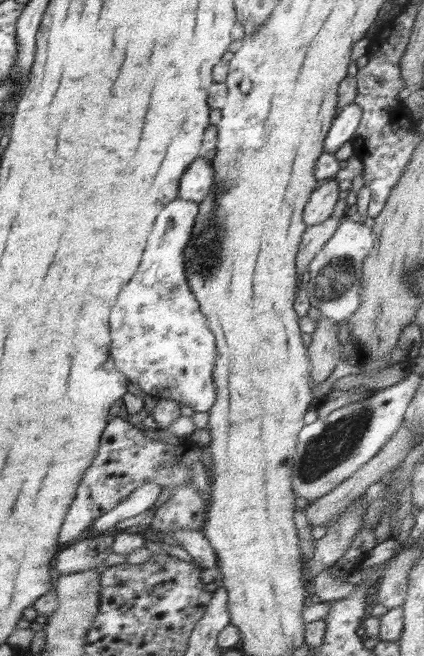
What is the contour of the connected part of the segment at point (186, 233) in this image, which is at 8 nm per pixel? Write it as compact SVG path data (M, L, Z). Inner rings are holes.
M176 199L156 218L152 236L144 250L144 258L134 272L132 280L118 294L116 304L110 310L110 354L116 368L123 372L132 384L158 399L178 401L190 406L195 412L208 412L216 402L216 387L213 381L216 340L209 330L206 315L190 290L184 272L184 249L192 237L194 220L198 215L198 203Z

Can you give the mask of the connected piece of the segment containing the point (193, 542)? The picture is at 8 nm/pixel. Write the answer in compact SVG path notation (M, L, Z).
M178 529L167 534L170 542L177 544L187 550L196 564L204 569L217 570L217 556L214 548L210 546L208 539L202 531L191 531L190 529Z

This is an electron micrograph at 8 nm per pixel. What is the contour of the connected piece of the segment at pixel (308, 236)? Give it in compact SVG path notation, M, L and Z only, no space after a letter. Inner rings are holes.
M331 217L322 224L308 227L304 235L302 235L296 259L297 280L296 288L294 288L295 297L298 296L298 292L302 286L302 275L304 272L308 272L310 262L314 260L314 257L320 252L320 249L328 243L328 240L334 236L340 221L338 218Z

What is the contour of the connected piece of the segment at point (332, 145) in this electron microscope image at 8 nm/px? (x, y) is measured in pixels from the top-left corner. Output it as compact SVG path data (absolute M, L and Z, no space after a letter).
M354 103L339 108L332 126L326 135L323 150L336 153L348 141L353 141L356 129L361 121L362 109Z

